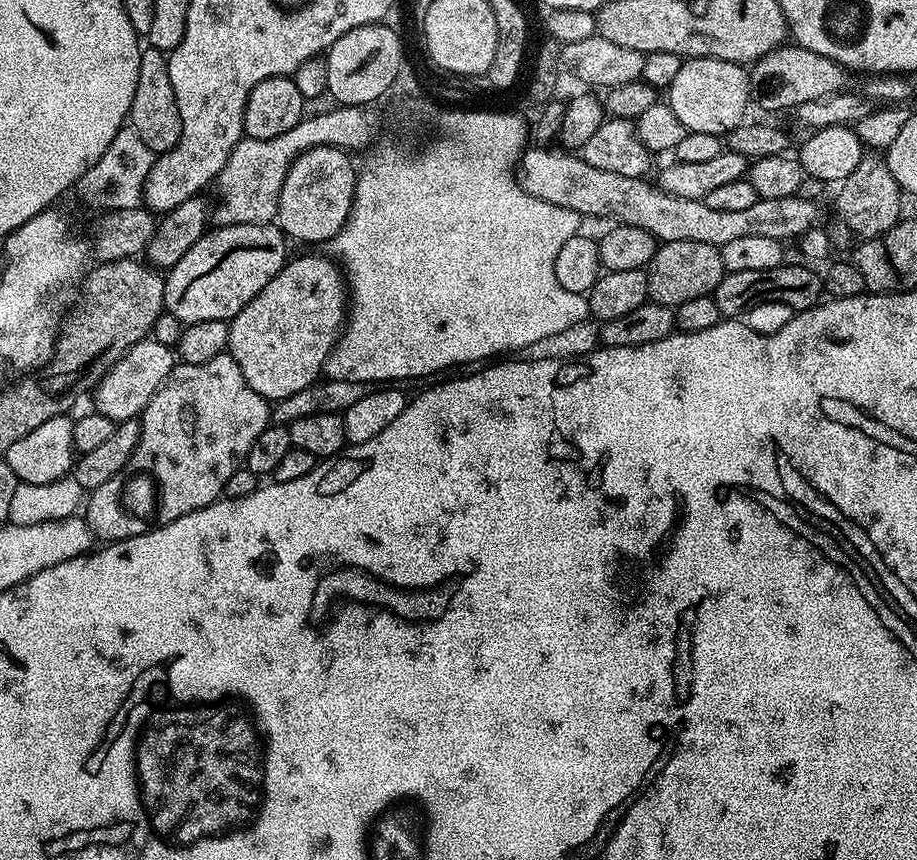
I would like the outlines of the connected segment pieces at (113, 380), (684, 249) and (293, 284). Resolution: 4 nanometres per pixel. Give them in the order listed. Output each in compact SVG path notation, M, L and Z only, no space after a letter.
M149 338L130 346L130 350L126 350L126 354L116 360L115 366L96 385L95 411L117 422L137 419L150 398L154 398L157 390L168 381L168 375L177 363L173 349L162 346L162 342L157 340Z
M663 241L648 263L649 301L665 304L675 309L677 304L690 302L690 298L702 298L715 293L725 276L720 249L706 242L670 242Z
M327 255L325 256L300 256L297 260L295 258L289 259L284 268L278 270L278 274L274 274L274 278L270 278L270 282L266 282L266 286L262 286L262 290L257 296L228 325L230 330L228 352L234 358L234 362L238 362L248 385L254 390L258 390L258 394L262 394L265 400L269 402L290 398L294 394L298 394L298 390L306 390L306 386L310 386L315 380L321 379L324 363L328 361L328 356L342 335L342 329L346 323L346 281L339 263Z

